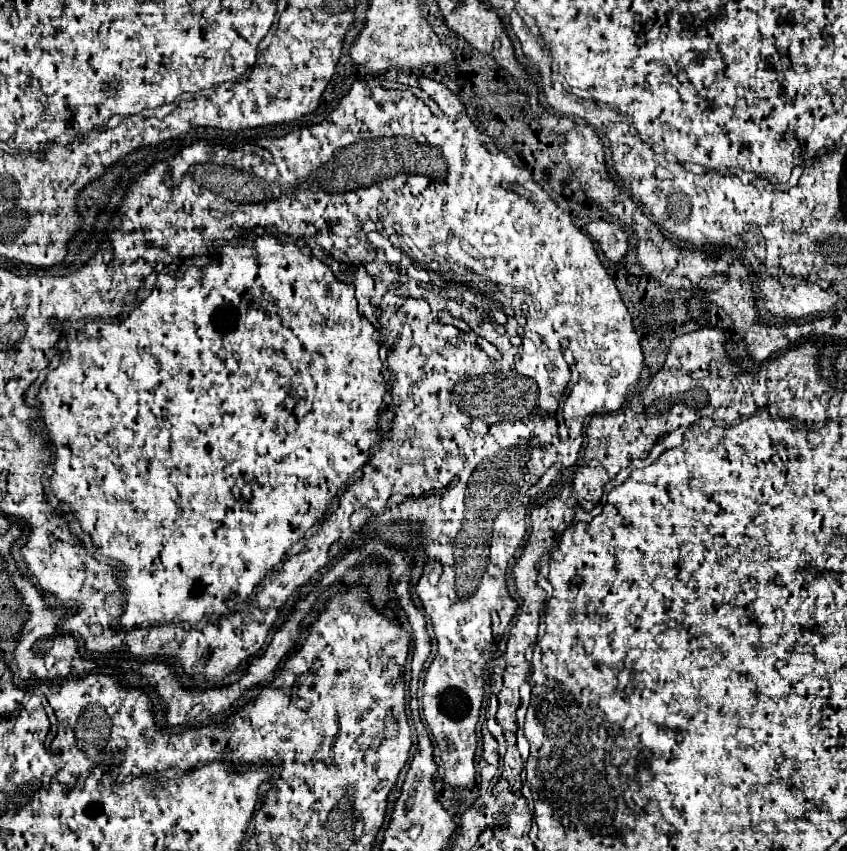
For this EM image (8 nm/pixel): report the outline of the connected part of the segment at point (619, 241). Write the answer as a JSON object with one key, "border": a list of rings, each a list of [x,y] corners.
{"border":[[[594,221],[586,229],[590,239],[604,251],[604,255],[612,263],[622,263],[626,259],[630,247],[630,235],[622,227],[608,221]]]}

